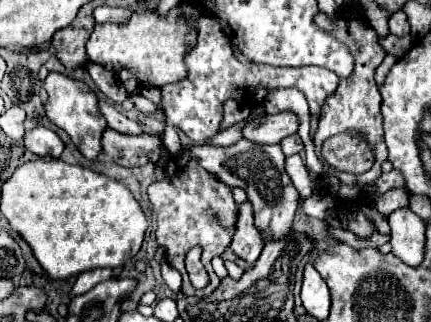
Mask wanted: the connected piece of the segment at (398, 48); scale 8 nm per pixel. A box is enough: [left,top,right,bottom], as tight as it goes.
[379,33,413,57]

